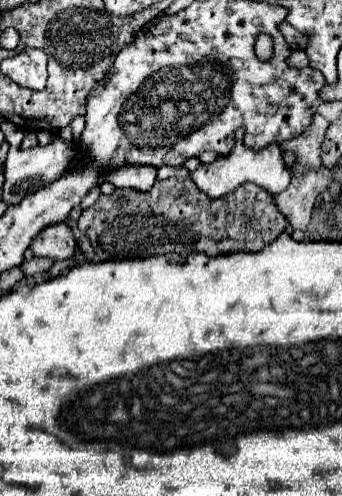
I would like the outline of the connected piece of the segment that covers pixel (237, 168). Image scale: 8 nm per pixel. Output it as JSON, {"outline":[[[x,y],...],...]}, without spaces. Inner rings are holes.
{"outline":[[[244,128],[236,130],[236,144],[232,148],[232,154],[222,156],[218,160],[214,160],[212,164],[202,164],[198,170],[194,170],[190,174],[190,178],[196,182],[196,186],[204,194],[208,194],[210,198],[220,198],[220,196],[224,196],[228,192],[234,192],[244,182],[252,182],[256,186],[262,186],[270,194],[278,194],[278,192],[282,192],[282,190],[288,188],[292,176],[290,176],[288,168],[282,162],[282,150],[280,150],[280,146],[272,142],[272,146],[266,146],[264,150],[252,150],[252,148],[244,146],[242,142],[244,132]]]}

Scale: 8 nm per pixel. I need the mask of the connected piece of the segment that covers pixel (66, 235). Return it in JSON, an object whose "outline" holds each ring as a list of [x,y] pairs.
{"outline":[[[66,222],[54,224],[44,228],[36,240],[32,240],[30,250],[36,258],[52,258],[52,260],[66,260],[74,256],[76,240],[72,236],[72,230]]]}

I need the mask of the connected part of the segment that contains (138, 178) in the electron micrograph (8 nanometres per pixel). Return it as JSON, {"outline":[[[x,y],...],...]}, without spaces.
{"outline":[[[122,166],[120,170],[114,170],[108,174],[102,182],[112,182],[118,188],[134,188],[134,190],[150,190],[156,180],[156,168],[154,166]]]}

